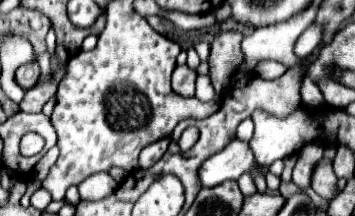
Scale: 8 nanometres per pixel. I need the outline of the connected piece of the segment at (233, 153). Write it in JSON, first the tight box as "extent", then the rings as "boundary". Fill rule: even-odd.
{"extent":[200,140,266,192],"boundary":[[[232,140],[224,150],[210,156],[200,166],[200,186],[212,188],[226,180],[240,178],[244,172],[254,174],[254,182],[258,186],[258,192],[266,192],[266,180],[260,172],[256,172],[256,160],[252,156],[252,150],[242,140]]]}

